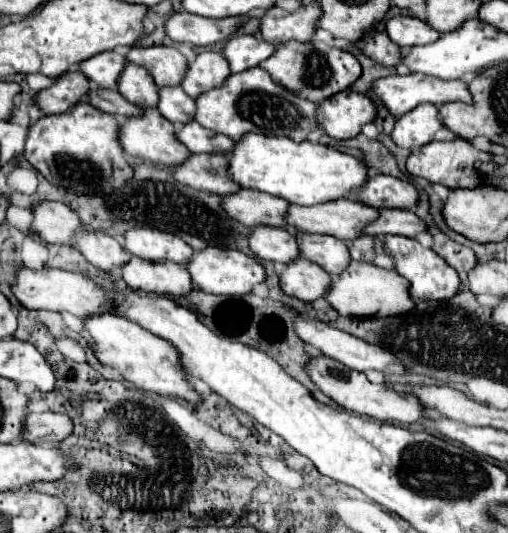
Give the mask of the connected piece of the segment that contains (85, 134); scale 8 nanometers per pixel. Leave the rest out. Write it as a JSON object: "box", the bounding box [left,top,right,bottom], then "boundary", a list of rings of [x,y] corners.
{"box":[24,103,132,195],"boundary":[[[76,103],[64,113],[44,115],[34,121],[28,129],[24,157],[52,185],[62,185],[64,189],[80,195],[110,193],[122,187],[122,183],[132,175],[118,143],[118,121],[88,103]]]}

